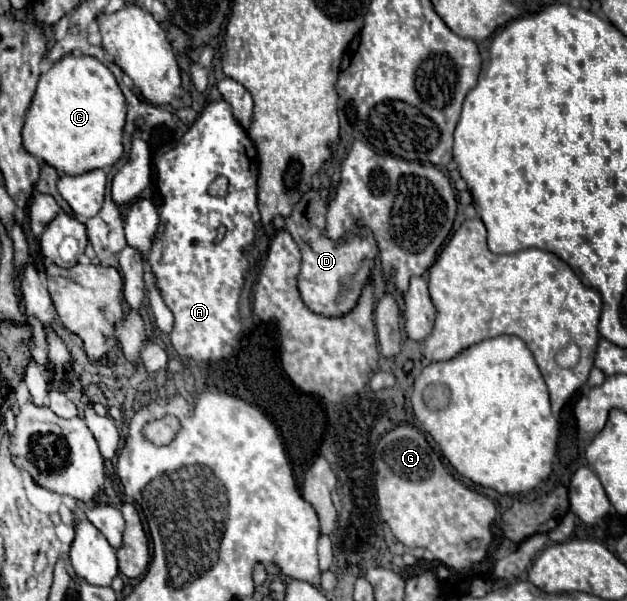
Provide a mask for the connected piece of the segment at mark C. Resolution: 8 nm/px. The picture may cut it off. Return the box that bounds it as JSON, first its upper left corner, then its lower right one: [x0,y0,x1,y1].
[22,55,126,175]

